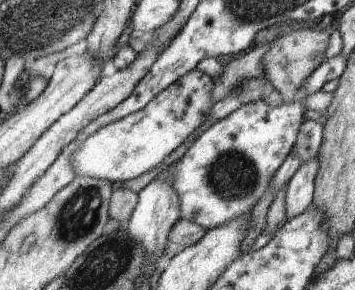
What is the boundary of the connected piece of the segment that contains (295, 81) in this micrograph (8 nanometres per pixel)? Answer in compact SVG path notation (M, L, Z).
M327 23L318 27L289 31L270 43L269 50L263 58L264 72L266 78L283 96L284 102L291 103L295 100L305 78L310 78L317 67L323 64L333 27L333 24Z

